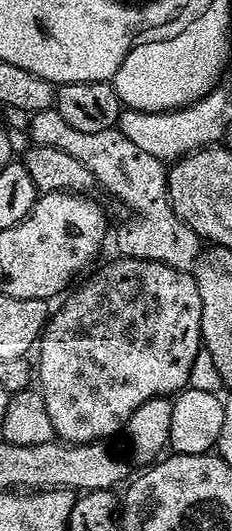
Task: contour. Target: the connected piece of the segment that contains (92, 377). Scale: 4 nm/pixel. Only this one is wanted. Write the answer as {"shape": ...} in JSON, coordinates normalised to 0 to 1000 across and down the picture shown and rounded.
{"shape":[[[491,486],[457,503],[427,505],[353,540],[319,539],[276,557],[276,563],[284,561],[280,573],[250,586],[241,580],[216,591],[211,606],[194,610],[194,620],[177,625],[168,652],[151,661],[151,670],[159,669],[151,714],[164,723],[177,719],[168,734],[185,748],[185,763],[203,763],[203,785],[220,785],[233,821],[284,834],[414,834],[466,829],[466,819],[487,819],[500,812],[509,817],[534,806],[565,778],[582,778],[582,770],[599,770],[599,763],[616,763],[616,755],[746,748],[759,746],[763,738],[797,734],[802,729],[819,727],[815,712],[832,701],[849,669],[875,657],[862,620],[875,567],[862,565],[858,542],[832,516],[668,490]]]}

